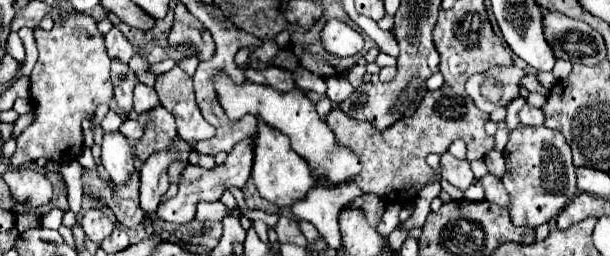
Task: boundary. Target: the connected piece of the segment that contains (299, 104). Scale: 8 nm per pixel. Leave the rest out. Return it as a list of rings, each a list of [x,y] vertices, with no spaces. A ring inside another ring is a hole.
[[[219,72],[213,76],[213,86],[217,92],[217,100],[221,108],[225,110],[225,114],[229,116],[229,120],[241,120],[245,114],[251,114],[255,118],[261,118],[271,128],[287,134],[291,138],[291,148],[307,160],[309,168],[313,170],[319,182],[329,182],[331,186],[337,186],[337,184],[349,182],[361,172],[359,158],[349,148],[341,146],[335,140],[333,130],[327,126],[325,120],[321,120],[313,102],[301,90],[277,92],[275,88],[255,84],[249,80],[245,80],[243,84],[237,84],[225,72]]]

